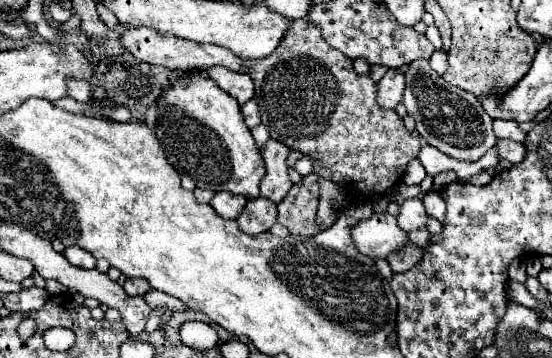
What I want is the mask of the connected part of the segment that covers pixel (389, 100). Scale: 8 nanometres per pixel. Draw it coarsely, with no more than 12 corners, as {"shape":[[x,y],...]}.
{"shape":[[390,69],[378,83],[378,103],[394,109],[404,95],[404,73]]}

